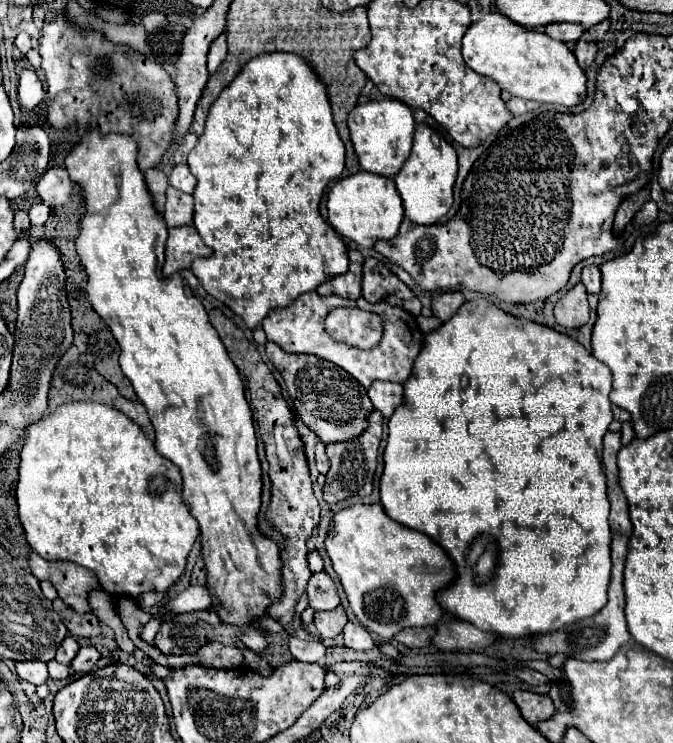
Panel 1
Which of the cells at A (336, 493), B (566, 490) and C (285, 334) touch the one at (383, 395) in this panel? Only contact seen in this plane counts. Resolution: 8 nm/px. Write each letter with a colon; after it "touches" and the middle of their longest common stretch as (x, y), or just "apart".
A: touches (379, 412)
B: touches (401, 401)
C: touches (384, 380)

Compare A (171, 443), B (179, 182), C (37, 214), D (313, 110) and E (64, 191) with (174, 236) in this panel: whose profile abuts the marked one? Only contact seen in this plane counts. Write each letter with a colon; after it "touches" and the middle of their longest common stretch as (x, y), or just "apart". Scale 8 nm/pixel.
A: touches (164, 257)
B: apart
C: apart
D: touches (204, 243)
E: apart

